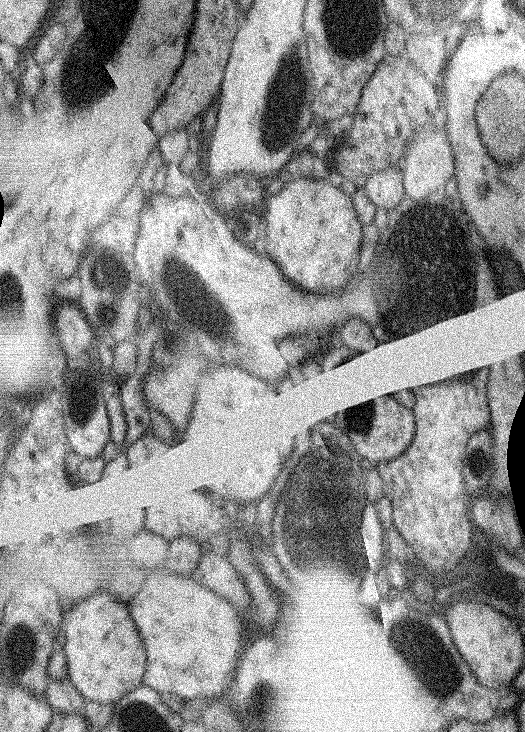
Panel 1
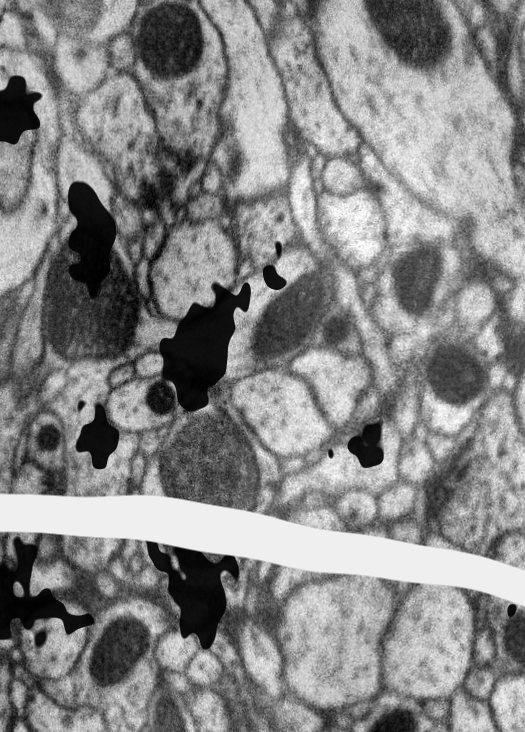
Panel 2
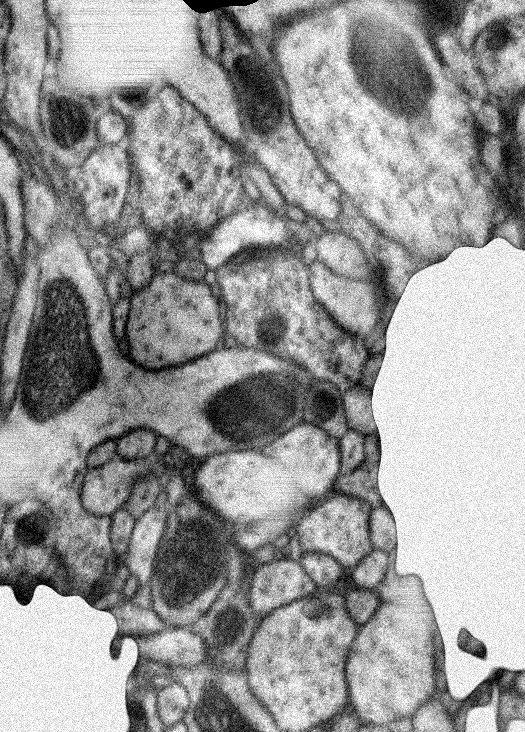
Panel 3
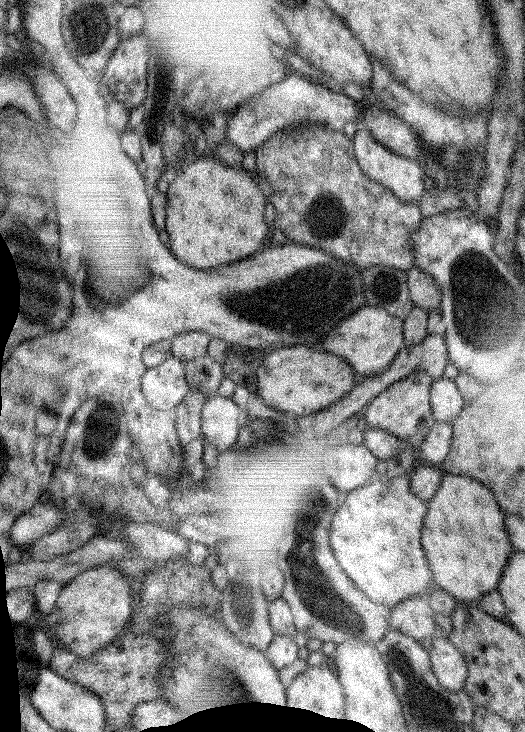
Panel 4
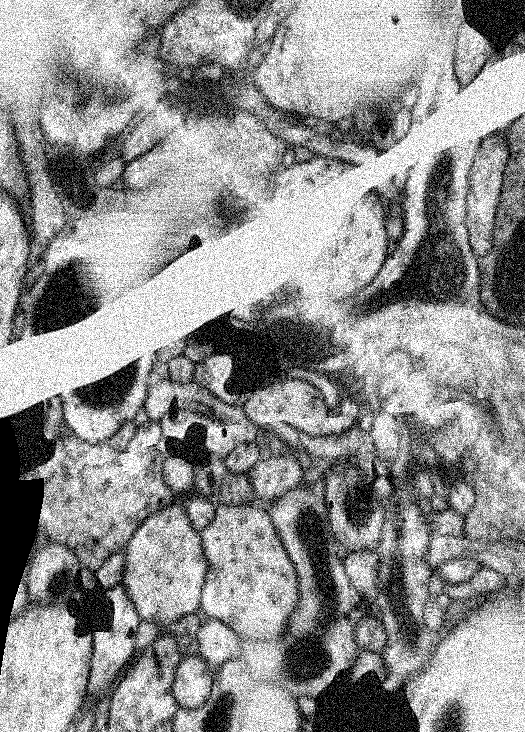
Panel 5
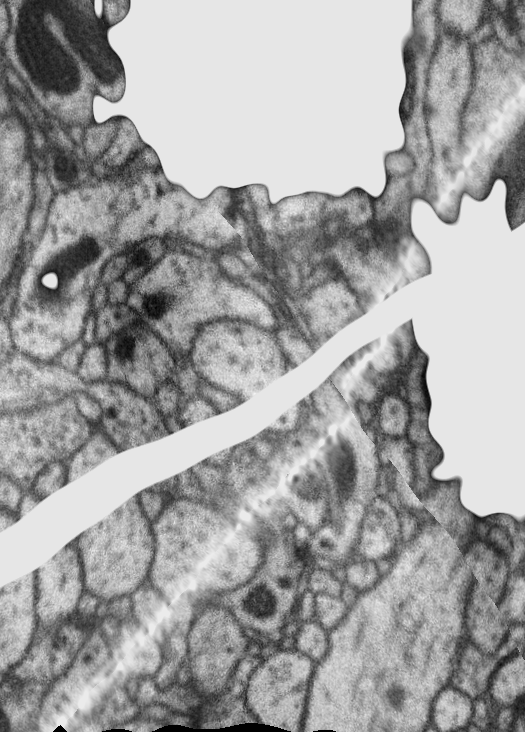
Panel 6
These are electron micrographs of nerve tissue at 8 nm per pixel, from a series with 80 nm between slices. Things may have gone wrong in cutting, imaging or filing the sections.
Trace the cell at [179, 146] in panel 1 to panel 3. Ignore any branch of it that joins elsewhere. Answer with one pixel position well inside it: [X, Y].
[340, 253]

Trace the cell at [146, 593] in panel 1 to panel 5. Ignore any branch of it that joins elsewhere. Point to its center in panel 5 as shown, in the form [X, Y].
[252, 585]

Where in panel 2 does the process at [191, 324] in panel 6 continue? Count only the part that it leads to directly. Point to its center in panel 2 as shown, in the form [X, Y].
[335, 381]

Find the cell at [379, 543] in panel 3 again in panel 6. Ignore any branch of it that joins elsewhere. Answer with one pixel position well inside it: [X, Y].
[94, 366]

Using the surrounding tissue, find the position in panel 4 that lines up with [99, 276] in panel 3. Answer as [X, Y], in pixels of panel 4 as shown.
[135, 172]

